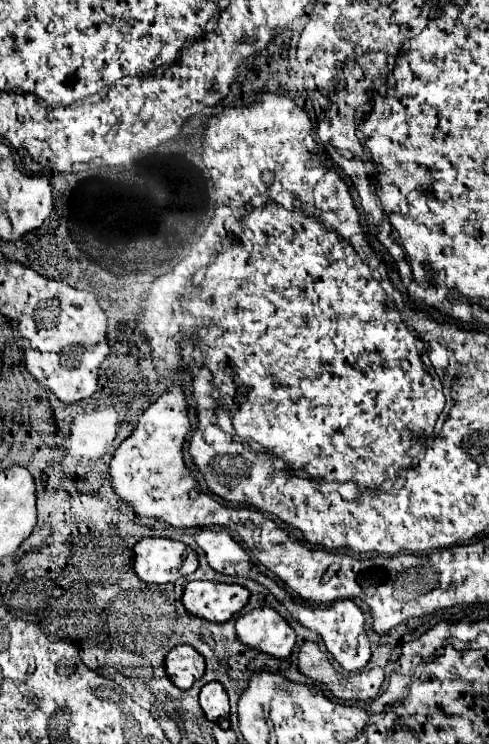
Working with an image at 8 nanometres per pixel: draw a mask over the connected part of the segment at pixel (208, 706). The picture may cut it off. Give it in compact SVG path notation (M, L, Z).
M210 682L202 688L200 692L200 706L204 710L204 716L210 722L224 722L228 720L230 714L230 704L228 704L228 694L222 684Z

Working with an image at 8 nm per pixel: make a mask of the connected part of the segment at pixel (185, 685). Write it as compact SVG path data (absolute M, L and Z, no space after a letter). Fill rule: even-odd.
M176 646L166 654L164 668L172 684L180 690L188 690L204 674L204 658L190 646Z

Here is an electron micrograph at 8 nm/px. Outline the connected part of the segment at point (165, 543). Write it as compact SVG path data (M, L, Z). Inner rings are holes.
M142 538L134 546L134 572L146 584L168 584L192 574L198 558L192 548L168 538Z

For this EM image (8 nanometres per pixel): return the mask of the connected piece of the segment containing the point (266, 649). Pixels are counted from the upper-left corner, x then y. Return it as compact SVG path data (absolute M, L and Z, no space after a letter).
M270 606L250 610L236 618L236 638L258 652L286 660L294 648L296 634L286 620Z

